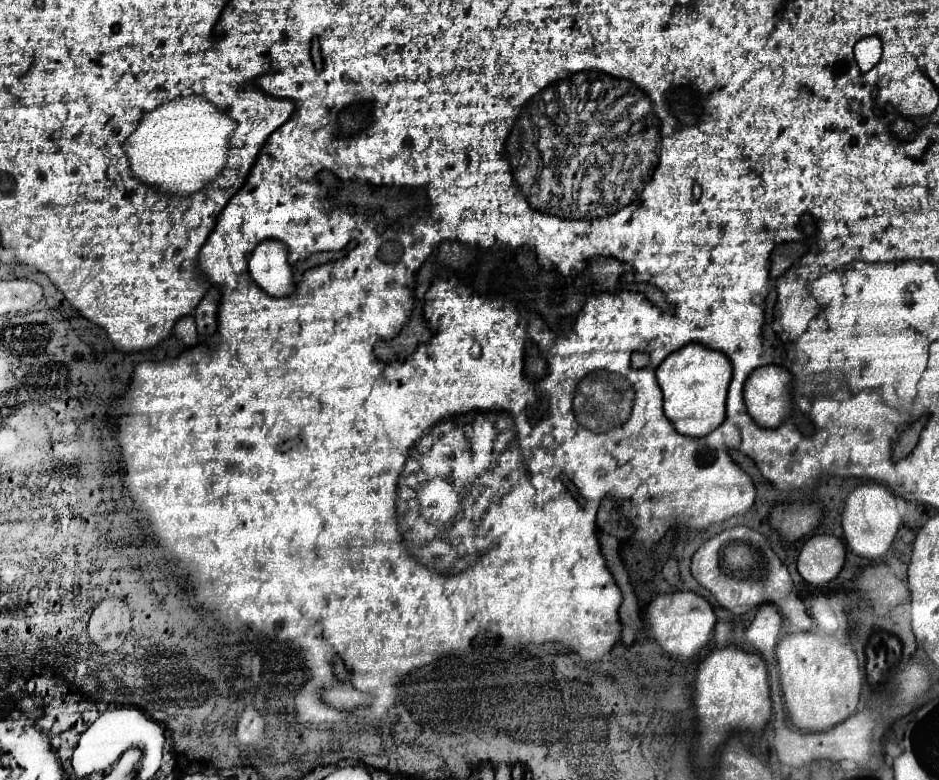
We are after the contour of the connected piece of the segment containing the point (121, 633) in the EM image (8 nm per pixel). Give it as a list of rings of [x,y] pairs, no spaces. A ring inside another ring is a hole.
[[[121,599],[101,601],[91,615],[87,637],[101,651],[115,651],[131,629],[131,611]]]

